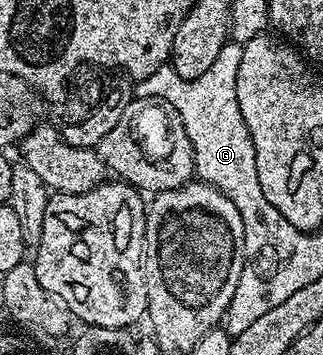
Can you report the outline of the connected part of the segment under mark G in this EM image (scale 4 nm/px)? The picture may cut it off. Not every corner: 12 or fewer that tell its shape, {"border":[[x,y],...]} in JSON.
{"border":[[242,43],[163,88],[195,147],[198,175],[222,188],[245,226],[243,268],[261,272],[277,232],[293,232],[265,198],[237,100]]}

